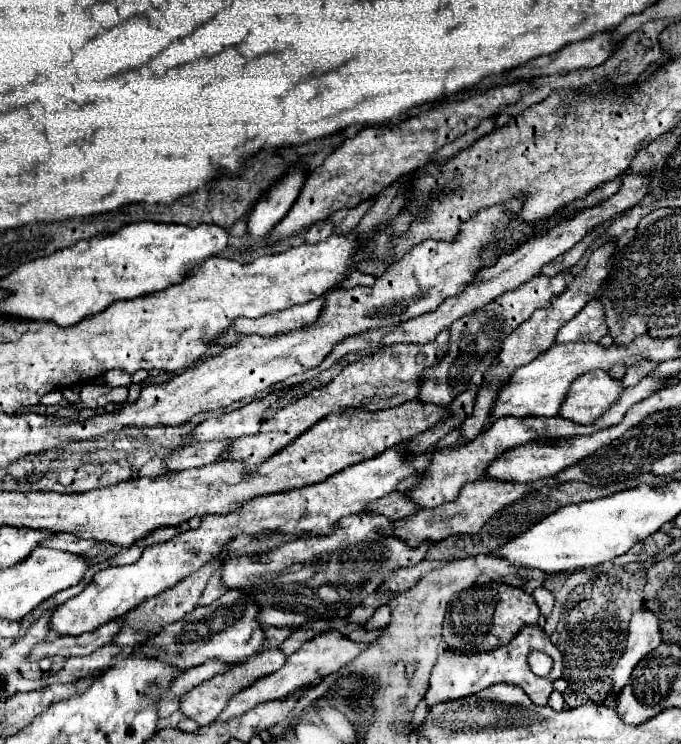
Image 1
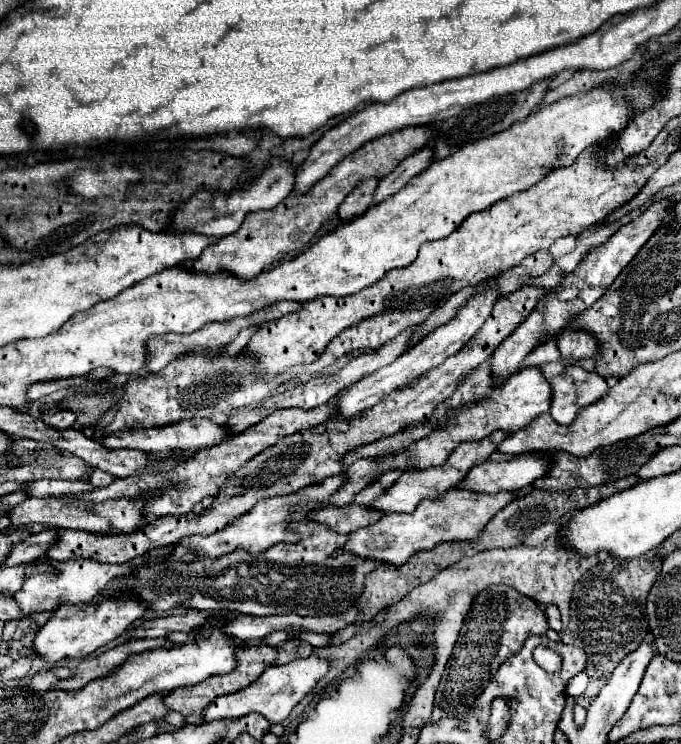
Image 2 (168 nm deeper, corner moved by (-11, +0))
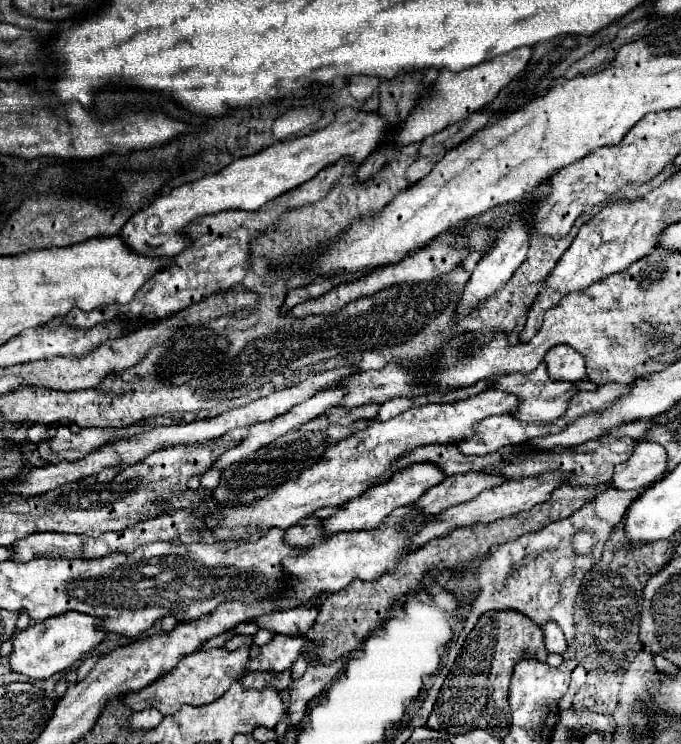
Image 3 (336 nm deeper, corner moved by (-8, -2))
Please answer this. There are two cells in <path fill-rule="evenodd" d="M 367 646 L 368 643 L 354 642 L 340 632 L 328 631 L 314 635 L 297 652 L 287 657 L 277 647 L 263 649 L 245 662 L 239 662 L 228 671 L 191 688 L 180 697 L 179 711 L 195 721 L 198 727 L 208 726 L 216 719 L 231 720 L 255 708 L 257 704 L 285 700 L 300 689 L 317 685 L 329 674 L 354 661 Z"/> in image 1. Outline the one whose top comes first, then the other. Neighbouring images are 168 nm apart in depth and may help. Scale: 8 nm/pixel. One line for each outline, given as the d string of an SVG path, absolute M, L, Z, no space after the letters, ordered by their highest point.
M337 631L318 633L312 639L304 642L297 652L287 656L284 666L280 670L263 676L249 688L234 694L224 710L218 714L217 719L222 719L222 721L231 720L231 718L240 716L255 708L257 704L285 700L300 689L313 687L322 682L329 674L339 671L340 668L354 661L363 650L366 650L367 646L369 646L368 643L354 642Z
M277 647L263 649L246 659L245 662L239 662L239 664L231 666L228 671L216 674L216 676L191 688L189 692L180 697L179 711L186 718L195 721L198 727L208 726L208 724L215 722L218 714L224 710L234 694L249 688L263 676L280 670L284 666L285 658L287 658L285 654L282 654L282 651Z

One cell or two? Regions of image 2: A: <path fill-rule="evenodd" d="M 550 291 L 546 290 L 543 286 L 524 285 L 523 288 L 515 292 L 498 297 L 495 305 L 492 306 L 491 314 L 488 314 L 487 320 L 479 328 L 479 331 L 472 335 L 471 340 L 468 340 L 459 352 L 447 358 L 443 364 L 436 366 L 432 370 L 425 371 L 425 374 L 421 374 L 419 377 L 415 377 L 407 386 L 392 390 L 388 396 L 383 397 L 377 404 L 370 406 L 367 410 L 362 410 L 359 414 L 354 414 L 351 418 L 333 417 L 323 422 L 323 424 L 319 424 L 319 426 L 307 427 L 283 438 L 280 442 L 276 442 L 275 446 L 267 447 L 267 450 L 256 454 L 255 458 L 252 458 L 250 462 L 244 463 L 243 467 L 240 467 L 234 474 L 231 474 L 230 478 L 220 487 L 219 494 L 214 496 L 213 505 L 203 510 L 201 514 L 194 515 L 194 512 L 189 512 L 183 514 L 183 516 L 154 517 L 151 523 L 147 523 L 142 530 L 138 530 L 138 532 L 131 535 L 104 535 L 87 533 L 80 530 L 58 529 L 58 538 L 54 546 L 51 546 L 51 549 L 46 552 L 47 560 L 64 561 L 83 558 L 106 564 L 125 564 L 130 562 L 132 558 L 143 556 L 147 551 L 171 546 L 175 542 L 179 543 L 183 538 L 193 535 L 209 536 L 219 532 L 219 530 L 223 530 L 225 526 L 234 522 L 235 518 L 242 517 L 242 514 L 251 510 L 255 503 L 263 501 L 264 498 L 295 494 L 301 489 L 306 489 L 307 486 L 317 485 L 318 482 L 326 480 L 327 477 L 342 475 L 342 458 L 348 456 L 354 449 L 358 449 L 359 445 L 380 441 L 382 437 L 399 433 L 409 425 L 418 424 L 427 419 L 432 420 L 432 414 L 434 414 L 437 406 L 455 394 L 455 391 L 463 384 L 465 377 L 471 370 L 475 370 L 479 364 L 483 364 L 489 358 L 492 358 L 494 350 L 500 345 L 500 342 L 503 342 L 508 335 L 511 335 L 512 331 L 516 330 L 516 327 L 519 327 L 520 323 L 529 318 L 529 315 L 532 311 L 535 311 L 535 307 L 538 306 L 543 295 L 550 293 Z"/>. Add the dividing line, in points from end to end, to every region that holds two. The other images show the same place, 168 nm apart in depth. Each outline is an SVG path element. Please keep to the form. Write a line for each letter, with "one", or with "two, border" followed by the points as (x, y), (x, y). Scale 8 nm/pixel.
A: one

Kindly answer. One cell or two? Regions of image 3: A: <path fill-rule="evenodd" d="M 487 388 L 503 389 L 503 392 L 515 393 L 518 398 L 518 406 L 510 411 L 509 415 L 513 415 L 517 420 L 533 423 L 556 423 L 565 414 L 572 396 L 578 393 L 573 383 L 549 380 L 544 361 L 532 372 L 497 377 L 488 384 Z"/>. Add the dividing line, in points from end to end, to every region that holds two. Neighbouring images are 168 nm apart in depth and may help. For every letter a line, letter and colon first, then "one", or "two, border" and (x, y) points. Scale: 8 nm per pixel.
A: one

